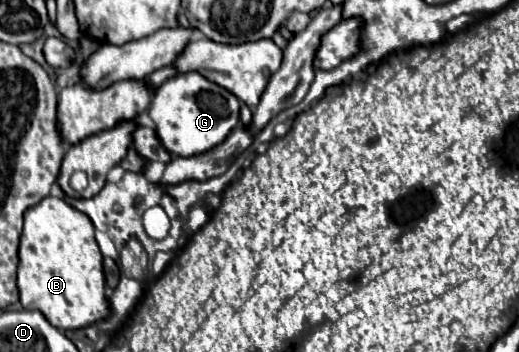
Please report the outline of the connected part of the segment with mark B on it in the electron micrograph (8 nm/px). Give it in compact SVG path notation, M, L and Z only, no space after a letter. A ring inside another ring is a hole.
M47 195L41 203L25 211L25 225L19 245L17 285L21 305L37 309L53 327L81 329L105 319L111 309L105 297L103 255L95 241L95 227L87 215L81 215L65 199Z

